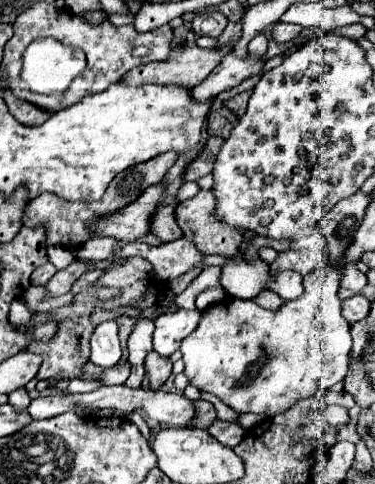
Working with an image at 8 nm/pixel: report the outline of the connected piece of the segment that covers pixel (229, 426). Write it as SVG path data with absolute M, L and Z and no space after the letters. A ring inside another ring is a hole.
M216 419L210 427L208 427L208 433L222 445L226 447L236 447L240 443L240 439L244 437L244 429L236 423L226 423L226 421L220 421Z

